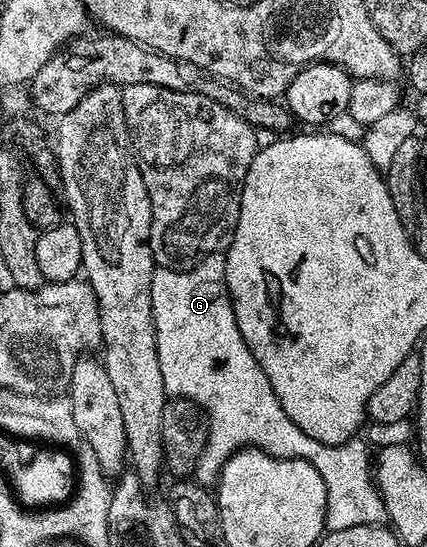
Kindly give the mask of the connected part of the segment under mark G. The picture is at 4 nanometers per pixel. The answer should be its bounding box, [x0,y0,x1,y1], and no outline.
[152,253,387,530]

